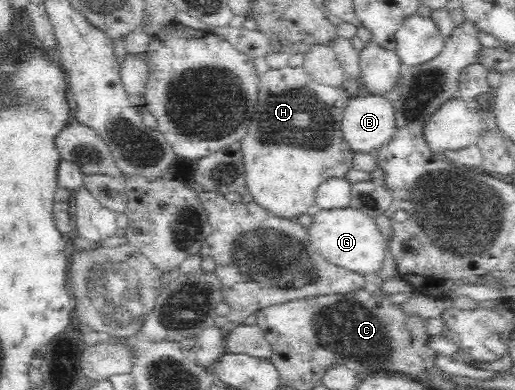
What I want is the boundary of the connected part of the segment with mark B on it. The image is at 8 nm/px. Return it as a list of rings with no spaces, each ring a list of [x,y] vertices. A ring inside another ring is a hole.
[[[351,97],[340,123],[341,136],[354,152],[376,154],[394,135],[394,106],[384,97]]]

